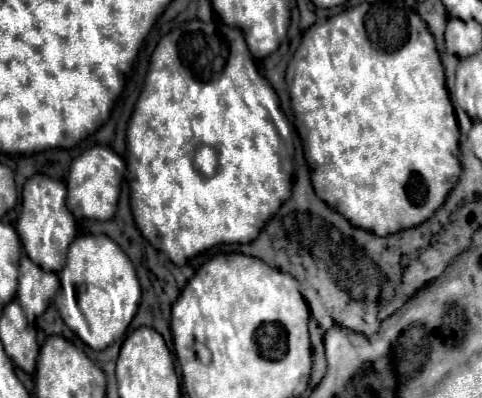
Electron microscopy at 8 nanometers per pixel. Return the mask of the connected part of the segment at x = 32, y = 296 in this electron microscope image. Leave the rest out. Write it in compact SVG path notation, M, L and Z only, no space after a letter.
M25 254L21 256L19 266L19 290L17 302L21 304L29 322L45 312L51 298L59 288L59 276L53 272L41 270L35 262L31 262Z

